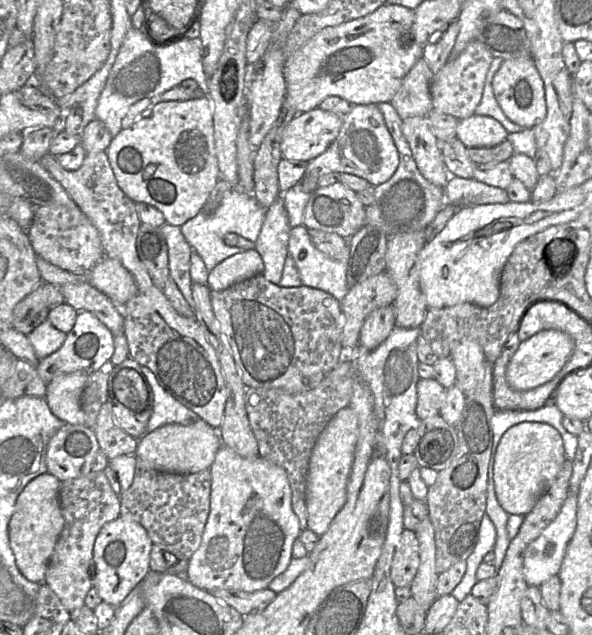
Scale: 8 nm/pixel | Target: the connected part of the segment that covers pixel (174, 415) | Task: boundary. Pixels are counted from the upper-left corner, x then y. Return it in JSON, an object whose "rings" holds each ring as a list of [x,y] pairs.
{"rings":[[[141,366],[141,370],[147,378],[154,396],[153,412],[147,423],[146,433],[150,433],[166,424],[189,425],[199,419],[194,411],[176,400],[160,385],[148,367]]]}

